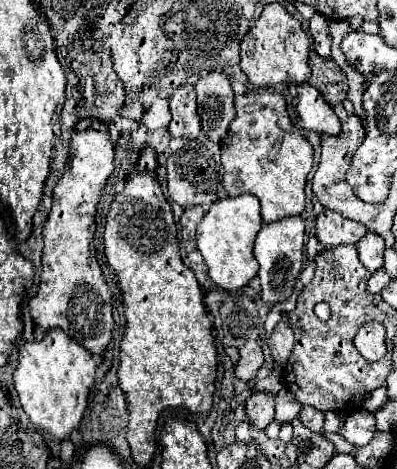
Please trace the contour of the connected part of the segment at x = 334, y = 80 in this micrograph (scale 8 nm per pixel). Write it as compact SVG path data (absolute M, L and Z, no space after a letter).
M311 51L309 67L311 67L309 83L317 91L321 91L325 101L331 107L343 103L347 97L347 77L345 77L343 69L335 61L319 57L315 51Z

